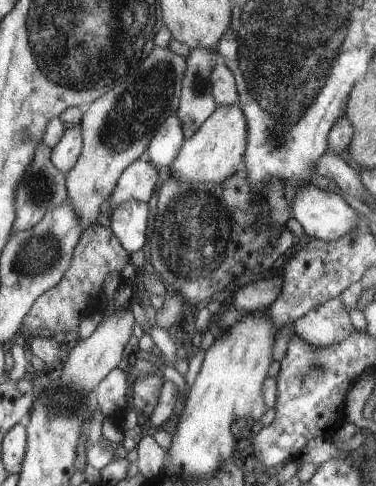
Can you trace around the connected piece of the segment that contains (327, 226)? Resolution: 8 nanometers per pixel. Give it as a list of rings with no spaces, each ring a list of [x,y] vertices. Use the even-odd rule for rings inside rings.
[[[301,184],[293,193],[289,202],[293,217],[303,228],[303,233],[309,237],[325,241],[333,241],[347,232],[354,230],[359,221],[359,215],[352,209],[339,194],[326,192],[315,184]]]

